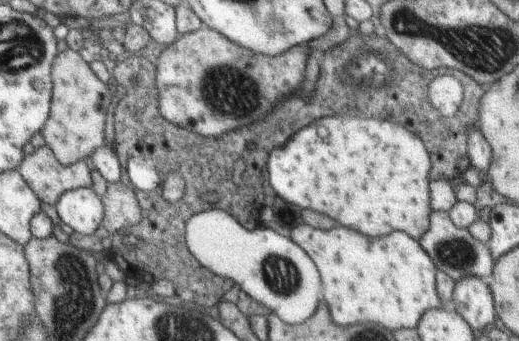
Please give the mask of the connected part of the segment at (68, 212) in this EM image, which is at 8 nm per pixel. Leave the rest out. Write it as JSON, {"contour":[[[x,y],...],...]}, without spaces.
{"contour":[[[91,188],[68,190],[56,202],[62,223],[77,233],[91,235],[104,219],[104,203]]]}

